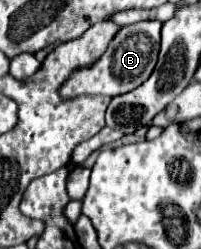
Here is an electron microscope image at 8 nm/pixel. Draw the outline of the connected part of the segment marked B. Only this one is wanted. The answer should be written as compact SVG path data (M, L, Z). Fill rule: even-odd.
M150 20L150 22L136 22L130 26L124 26L116 32L112 42L108 44L106 52L92 64L74 70L64 84L60 86L60 96L62 98L76 98L82 94L104 94L104 96L118 96L134 90L142 82L148 80L152 74L156 60L158 60L158 50L160 50L160 28L162 22Z

